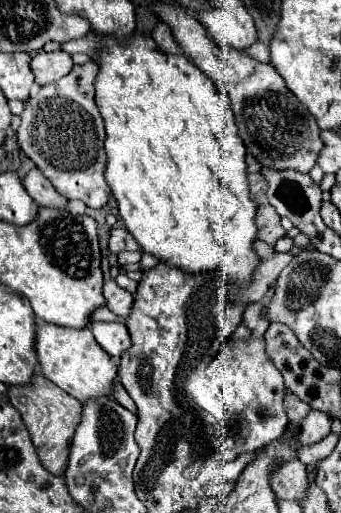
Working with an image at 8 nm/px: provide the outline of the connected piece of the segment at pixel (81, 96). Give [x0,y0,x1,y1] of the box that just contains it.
[18,61,110,209]

